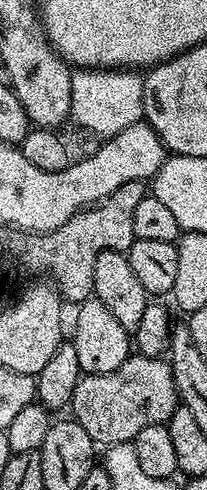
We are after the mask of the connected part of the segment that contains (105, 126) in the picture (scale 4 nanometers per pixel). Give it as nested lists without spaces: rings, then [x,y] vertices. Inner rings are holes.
[[[76,68],[70,90],[72,105],[68,111],[71,123],[97,132],[107,138],[126,130],[126,126],[144,120],[144,76],[136,70],[123,68]]]

